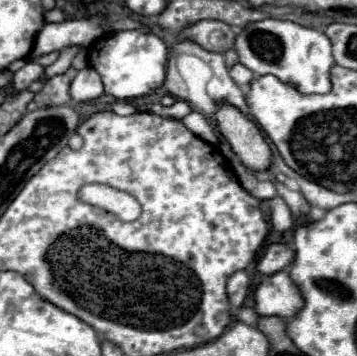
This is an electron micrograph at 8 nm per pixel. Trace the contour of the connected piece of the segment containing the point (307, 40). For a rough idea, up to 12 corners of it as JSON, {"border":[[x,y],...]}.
{"border":[[262,19],[236,35],[240,63],[306,93],[330,91],[330,39]]}

